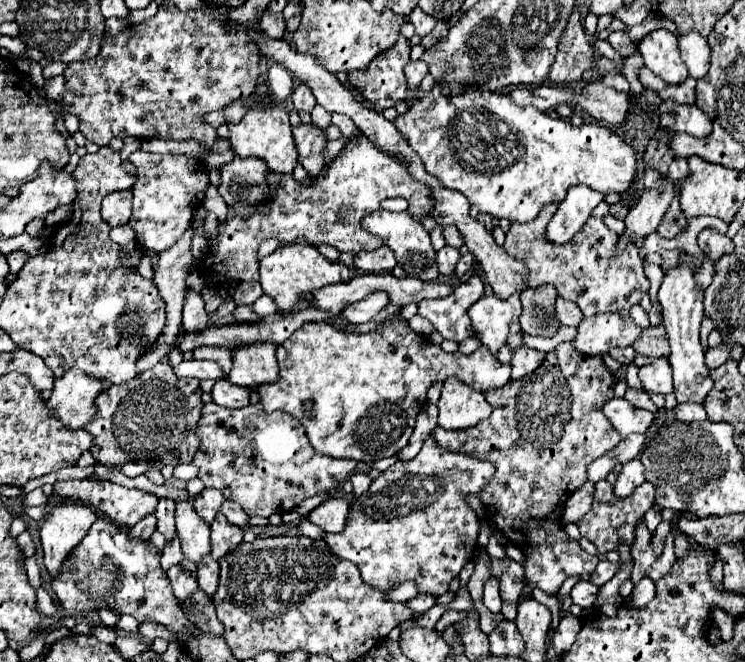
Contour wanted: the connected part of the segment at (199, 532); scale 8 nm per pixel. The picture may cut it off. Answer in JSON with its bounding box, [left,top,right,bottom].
[176,503,212,565]

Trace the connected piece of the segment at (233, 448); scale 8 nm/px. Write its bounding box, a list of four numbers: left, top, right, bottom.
[194,403,356,517]

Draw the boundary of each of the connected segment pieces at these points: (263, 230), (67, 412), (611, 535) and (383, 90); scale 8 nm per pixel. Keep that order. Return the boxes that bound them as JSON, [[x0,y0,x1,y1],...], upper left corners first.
[[202,135,434,287],[48,371,102,429],[576,479,655,555],[348,37,410,109]]

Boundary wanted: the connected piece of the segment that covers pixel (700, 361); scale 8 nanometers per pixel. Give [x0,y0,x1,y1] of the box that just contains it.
[658,255,712,403]

